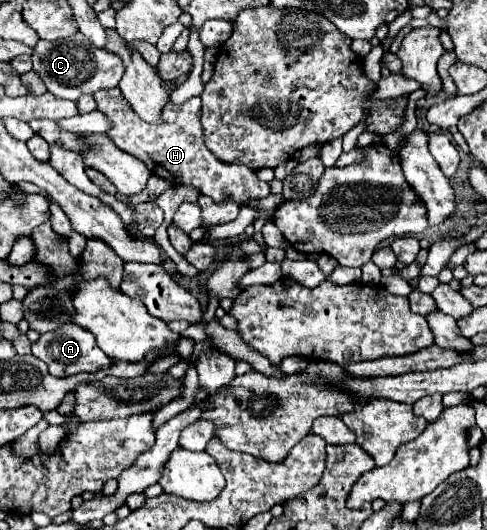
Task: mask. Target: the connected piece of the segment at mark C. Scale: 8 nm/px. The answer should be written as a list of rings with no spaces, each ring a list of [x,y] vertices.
[[[75,34],[69,42],[37,42],[33,54],[33,70],[41,76],[47,90],[57,98],[77,100],[81,94],[95,94],[97,90],[109,90],[119,84],[125,74],[121,58],[107,50],[93,50],[83,34]]]

